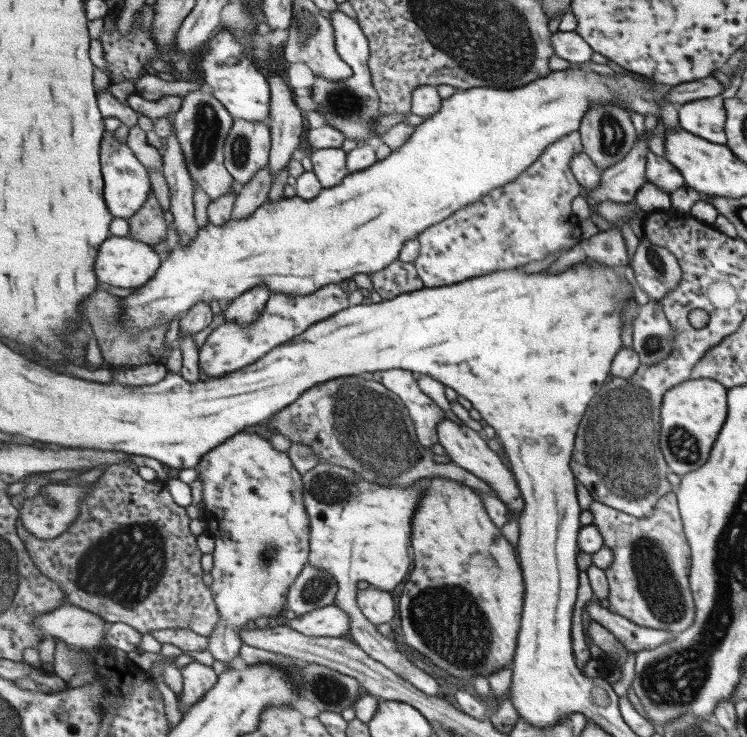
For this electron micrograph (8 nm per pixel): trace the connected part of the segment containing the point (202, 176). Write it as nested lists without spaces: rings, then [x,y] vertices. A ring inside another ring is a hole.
[[[208,88],[183,96],[181,107],[175,113],[175,128],[185,154],[185,164],[193,176],[195,186],[202,188],[210,202],[229,194],[237,183],[227,168],[225,154],[225,140],[233,128],[234,120],[223,102]]]

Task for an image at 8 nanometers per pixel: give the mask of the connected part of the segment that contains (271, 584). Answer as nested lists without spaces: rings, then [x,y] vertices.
[[[240,432],[205,455],[197,469],[206,505],[206,532],[215,540],[210,588],[223,620],[210,636],[209,651],[215,659],[228,664],[240,656],[244,643],[241,630],[249,622],[279,616],[287,609],[291,585],[311,560],[311,519],[305,504],[304,475],[293,464],[288,451],[276,450],[269,438]]]

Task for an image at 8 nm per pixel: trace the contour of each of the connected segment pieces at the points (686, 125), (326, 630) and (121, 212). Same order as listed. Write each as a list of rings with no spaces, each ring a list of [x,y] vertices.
[[[726,93],[703,97],[680,105],[677,120],[687,132],[713,142],[725,145],[725,107],[723,98]]]
[[[332,604],[297,615],[288,620],[287,625],[307,636],[339,638],[350,634],[351,615],[343,607]]]
[[[109,132],[101,144],[101,163],[104,168],[104,195],[109,210],[114,217],[129,219],[135,216],[148,202],[153,190],[148,168],[141,164],[127,141],[121,142],[113,138],[113,132]]]

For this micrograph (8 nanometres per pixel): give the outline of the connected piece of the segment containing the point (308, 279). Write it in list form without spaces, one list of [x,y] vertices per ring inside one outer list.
[[[568,68],[567,70],[553,71],[550,76],[533,80],[531,85],[527,84],[525,87],[514,90],[502,90],[490,87],[473,88],[467,91],[457,90],[455,94],[443,100],[441,110],[437,114],[425,118],[421,124],[415,126],[413,136],[399,150],[392,151],[391,156],[387,160],[377,161],[371,168],[367,168],[367,170],[361,172],[350,172],[341,184],[337,184],[333,188],[325,188],[317,198],[303,200],[303,198],[295,195],[289,198],[282,197],[275,202],[265,202],[249,218],[245,218],[245,220],[229,220],[225,226],[215,226],[213,222],[208,221],[207,225],[199,230],[199,234],[197,234],[197,238],[193,240],[192,244],[189,244],[189,246],[177,245],[167,256],[167,260],[162,260],[161,268],[157,270],[157,275],[153,276],[153,280],[147,285],[142,286],[142,288],[135,289],[135,293],[122,298],[122,306],[124,306],[122,320],[124,320],[124,326],[128,326],[130,328],[129,331],[133,333],[139,333],[139,331],[154,328],[158,324],[164,324],[164,322],[168,322],[169,324],[177,314],[183,311],[187,311],[188,313],[197,302],[211,303],[211,301],[217,301],[221,307],[228,307],[229,304],[243,296],[245,292],[258,288],[261,284],[266,284],[268,288],[271,288],[272,294],[281,292],[282,294],[291,294],[292,296],[308,296],[329,284],[344,285],[355,274],[359,274],[360,272],[369,276],[371,273],[385,270],[391,263],[397,262],[399,252],[401,252],[401,248],[403,248],[403,244],[407,240],[419,238],[419,235],[423,231],[426,231],[427,228],[443,222],[443,220],[454,215],[455,212],[460,211],[461,208],[467,207],[467,205],[473,204],[473,202],[481,198],[485,198],[485,195],[507,185],[507,183],[515,182],[519,175],[529,170],[529,167],[533,166],[537,162],[537,159],[545,154],[549,145],[569,135],[569,133],[579,130],[581,119],[585,118],[589,105],[613,103],[613,106],[621,107],[621,109],[625,109],[627,112],[632,110],[642,116],[649,113],[659,118],[659,103],[667,102],[667,98],[663,98],[666,87],[657,85],[650,79],[641,77],[640,74],[637,77],[624,76],[624,74],[617,74],[617,72],[614,72],[614,74],[615,78],[608,78],[605,76],[605,73],[599,75],[598,73],[582,71],[578,68]]]

